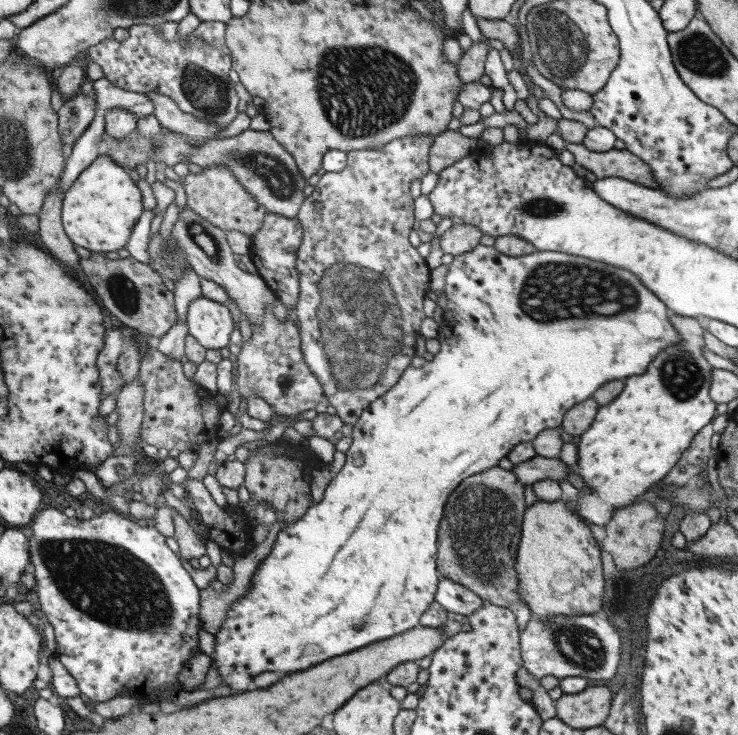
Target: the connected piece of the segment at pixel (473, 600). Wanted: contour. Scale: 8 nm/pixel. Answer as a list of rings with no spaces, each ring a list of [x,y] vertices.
[[[442,577],[438,583],[435,601],[447,611],[467,617],[476,612],[483,604],[483,600],[469,588],[445,577]]]

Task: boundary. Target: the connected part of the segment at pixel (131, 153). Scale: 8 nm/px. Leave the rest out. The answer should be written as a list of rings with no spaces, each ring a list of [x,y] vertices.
[[[163,129],[155,136],[155,139],[140,134],[132,138],[127,136],[117,142],[117,151],[106,156],[112,162],[126,168],[135,168],[138,164],[146,165],[149,160],[163,163],[171,168],[178,163],[190,162],[202,168],[212,165],[224,165],[231,168],[237,180],[257,198],[257,202],[262,207],[266,207],[267,212],[277,215],[296,217],[307,197],[304,195],[304,188],[308,180],[303,177],[293,157],[277,142],[270,131],[247,129],[236,136],[207,140],[201,147],[191,146],[178,133],[167,129]]]

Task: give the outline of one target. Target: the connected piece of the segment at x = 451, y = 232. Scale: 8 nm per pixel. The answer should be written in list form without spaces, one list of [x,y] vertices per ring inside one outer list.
[[[469,224],[452,225],[439,240],[440,248],[444,254],[460,256],[470,252],[475,246],[480,245],[482,233],[479,228]]]

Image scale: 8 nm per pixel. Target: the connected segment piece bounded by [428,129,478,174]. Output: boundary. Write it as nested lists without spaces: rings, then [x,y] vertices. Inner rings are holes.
[[[446,129],[435,136],[430,148],[429,171],[434,174],[462,160],[477,148],[478,138],[469,138],[460,131]]]

